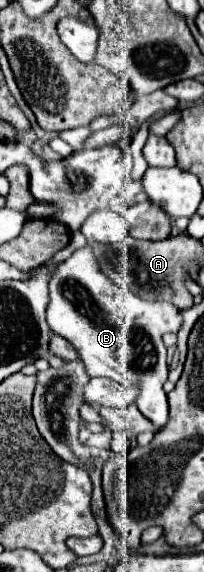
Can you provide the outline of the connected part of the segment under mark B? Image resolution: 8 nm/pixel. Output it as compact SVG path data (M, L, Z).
M90 245L74 251L66 261L62 261L48 281L48 309L46 321L52 333L64 337L76 349L84 369L90 377L108 377L122 385L134 385L140 389L136 399L136 407L144 417L148 417L154 425L164 427L170 419L168 415L168 401L162 389L162 383L168 377L168 363L166 363L166 347L162 343L164 333L178 333L182 325L182 313L170 303L164 301L144 301L128 289L114 285L98 267L98 261L92 255Z

